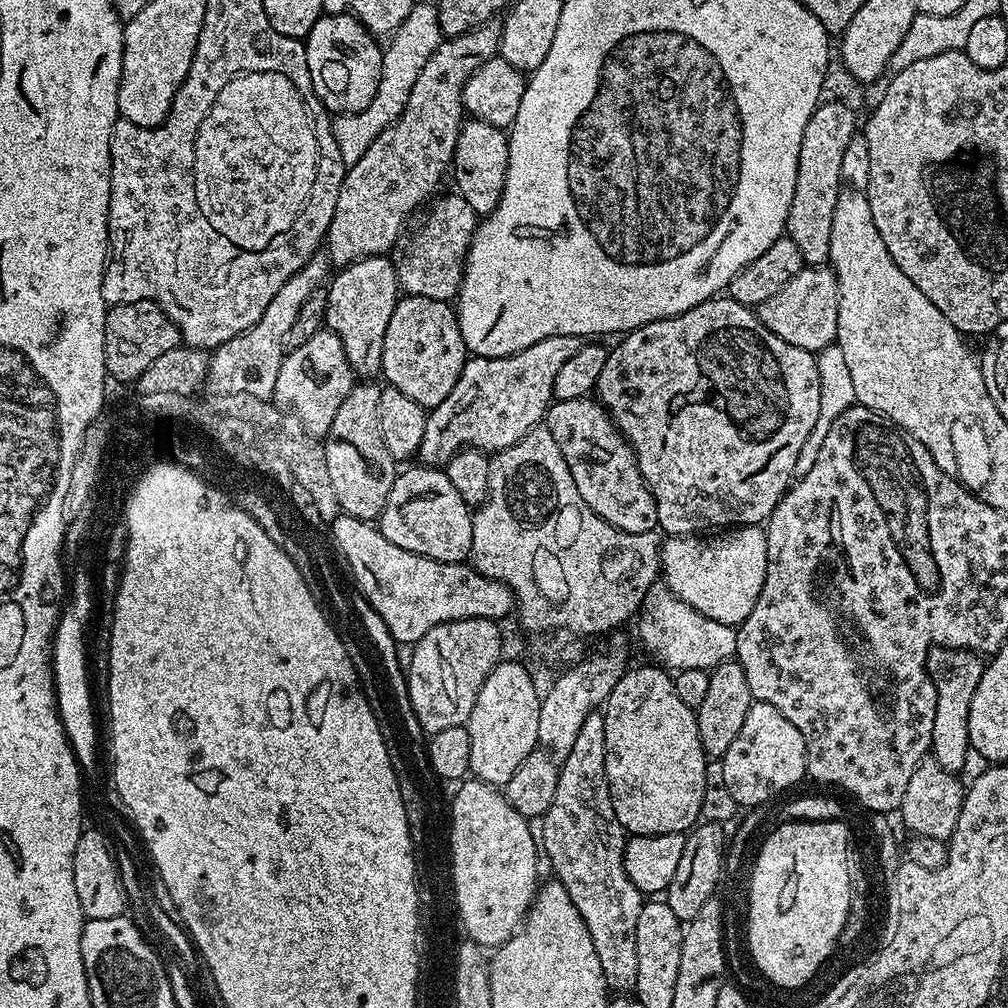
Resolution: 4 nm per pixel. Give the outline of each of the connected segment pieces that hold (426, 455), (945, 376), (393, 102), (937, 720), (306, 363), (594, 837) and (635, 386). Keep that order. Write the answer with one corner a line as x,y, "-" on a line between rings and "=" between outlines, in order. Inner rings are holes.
551,336
526,346
518,354
502,358
472,356
465,360
454,390
426,415
419,459
428,466
444,466
454,454
465,450
495,454
517,444
545,419
554,400
554,374
562,370
566,358
578,354
581,346
581,337
=
841,191
834,210
834,226
830,230
828,260
836,274
840,295
835,343
846,358
854,382
855,403
918,438
942,470
952,468
948,444
944,444
944,436
940,436
940,412
936,412
936,408
940,408
936,396
940,396
944,388
932,388
932,392
928,392
928,384
956,384
956,376
968,380
968,376
964,376
964,364
968,364
964,352
969,348
965,337
946,318
946,314
942,314
942,310
938,310
938,306
934,306
934,302
930,302
930,298
926,298
926,294
922,294
922,290
902,274
894,258
890,258
890,250
886,250
886,242
882,242
882,234
878,234
878,226
874,226
870,202
863,191
=
416,2
404,21
396,28
383,49
384,61
380,71
380,85
366,110
353,112
351,114
340,114
335,117
336,120
330,125
332,136
338,142
338,150
342,154
342,162
346,166
351,166
366,154
370,142
386,130
386,126
400,117
402,110
406,106
406,98
410,98
410,89
414,87
414,78
418,78
418,70
426,66
426,58
434,54
434,50
439,46
442,39
438,14
436,13
436,4
422,4
=
933,647
928,653
927,674
931,678
936,691
934,706
934,730
932,731
931,759
938,762
947,772
960,774
964,763
970,757
968,743
968,715
970,702
974,698
974,690
978,690
978,682
982,678
986,664
977,653
967,648
=
321,330
314,334
314,338
306,338
302,346
291,349
285,355
278,370
274,396
285,409
296,411
295,419
309,437
323,438
328,435
330,422
334,422
338,406
346,402
346,394
350,394
353,383
354,373
340,339
332,332
=
597,710
592,712
582,722
582,728
578,730
578,738
574,738
574,746
570,746
570,750
562,758
559,765
560,777
558,778
558,786
554,790
554,802
550,802
547,812
542,817
544,823
544,840
542,836
542,852
548,855
548,860
552,863
555,879
559,880
560,885
566,890
566,894
570,894
570,902
574,902
574,906
578,910
578,914
582,914
582,922
586,926
586,930
590,930
590,938
594,942
594,950
598,950
598,962
602,962
602,974
604,981
609,989
616,994
628,994
636,987
636,979
638,978
638,914
642,914
642,906
646,903
645,897
634,886
634,882
630,882
630,878
624,869
624,846
626,843
626,833
624,827
618,822
618,818
614,814
614,806
612,805
612,795
608,789
608,779
606,778
606,758
604,757
604,714
603,711
=
713,298
677,316
643,324
641,328
635,328
633,332
627,333
621,340
624,341
616,349
613,347
609,351
606,366
602,366
602,374
598,374
594,392
599,403
603,404
605,412
611,416
612,423
619,428
620,433
636,453
642,478
656,500
658,510
656,523
659,531
668,536
690,536
704,534
709,530
728,530
733,526
763,525
772,515
776,503
783,498
793,483
792,471
799,451
802,450
802,444
809,437
810,430
814,429
814,422
819,417
817,357
798,346
790,346
790,342
782,342
778,334
762,326
759,315
749,305
740,304
731,298

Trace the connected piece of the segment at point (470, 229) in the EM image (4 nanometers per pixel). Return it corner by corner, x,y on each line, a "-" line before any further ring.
459,194
444,196
428,212
428,217
420,224
420,229
412,236
412,241
404,248
400,257
395,257
396,280
401,289
410,296
425,296
435,300
457,299
460,278
464,270
464,257
472,235
476,233
478,217
476,211

